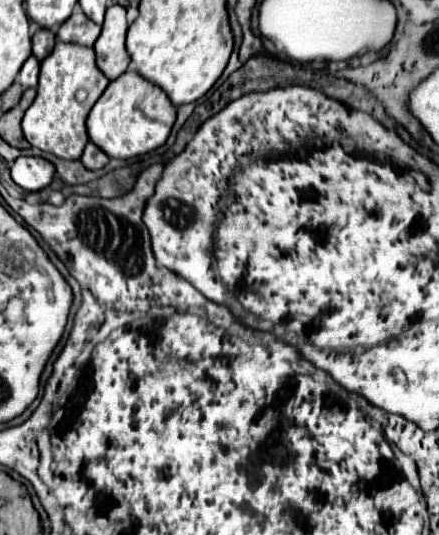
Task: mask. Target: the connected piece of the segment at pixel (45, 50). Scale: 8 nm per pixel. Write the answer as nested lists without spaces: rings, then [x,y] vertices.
[[[39,30],[33,36],[33,56],[37,60],[43,60],[55,46],[55,34],[51,30]]]

